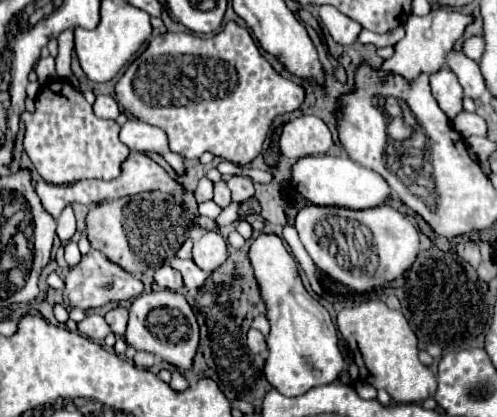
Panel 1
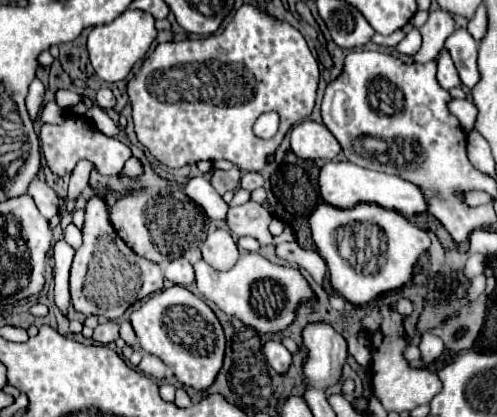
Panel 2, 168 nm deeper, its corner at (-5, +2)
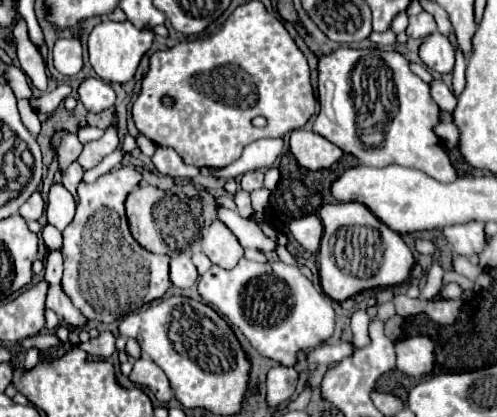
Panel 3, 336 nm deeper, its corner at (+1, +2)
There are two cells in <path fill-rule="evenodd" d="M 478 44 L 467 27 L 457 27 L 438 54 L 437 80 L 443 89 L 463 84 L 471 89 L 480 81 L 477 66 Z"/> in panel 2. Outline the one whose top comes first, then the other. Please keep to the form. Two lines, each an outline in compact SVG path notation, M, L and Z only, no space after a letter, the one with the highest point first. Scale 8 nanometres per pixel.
M457 27L446 39L448 49L460 76L461 84L471 89L480 81L477 66L478 44L467 27Z
M448 49L441 50L438 54L437 61L437 80L443 89L450 90L453 87L461 86L460 76L455 67L454 61Z

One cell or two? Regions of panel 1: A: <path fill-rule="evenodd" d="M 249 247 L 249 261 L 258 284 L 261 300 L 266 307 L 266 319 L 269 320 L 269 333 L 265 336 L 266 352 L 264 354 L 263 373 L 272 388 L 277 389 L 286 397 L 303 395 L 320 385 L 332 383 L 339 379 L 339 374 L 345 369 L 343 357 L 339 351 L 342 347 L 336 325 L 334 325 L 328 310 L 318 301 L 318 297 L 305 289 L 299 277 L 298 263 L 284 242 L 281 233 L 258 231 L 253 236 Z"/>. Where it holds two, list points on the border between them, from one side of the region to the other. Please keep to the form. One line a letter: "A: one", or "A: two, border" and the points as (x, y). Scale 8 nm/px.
A: one

